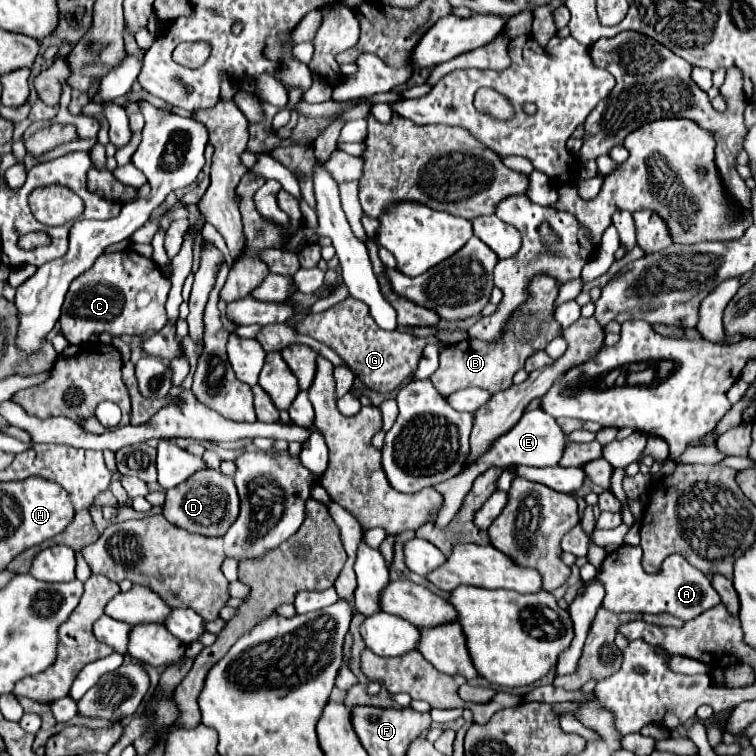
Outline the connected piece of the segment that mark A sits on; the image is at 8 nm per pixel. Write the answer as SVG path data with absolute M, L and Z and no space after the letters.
M621 546L617 552L609 554L601 568L597 570L597 578L605 586L603 606L611 612L641 612L641 614L661 614L669 612L681 620L693 620L705 610L717 606L721 602L719 594L711 586L709 578L695 570L685 562L683 556L671 554L665 558L659 574L645 574L641 568L641 548L639 546Z

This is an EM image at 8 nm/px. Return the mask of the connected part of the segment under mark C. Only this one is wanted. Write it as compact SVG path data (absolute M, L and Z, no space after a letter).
M133 250L103 254L95 264L75 278L61 310L61 332L69 344L85 344L91 334L107 332L111 336L145 336L159 332L167 324L165 302L171 290L169 278L151 260Z

